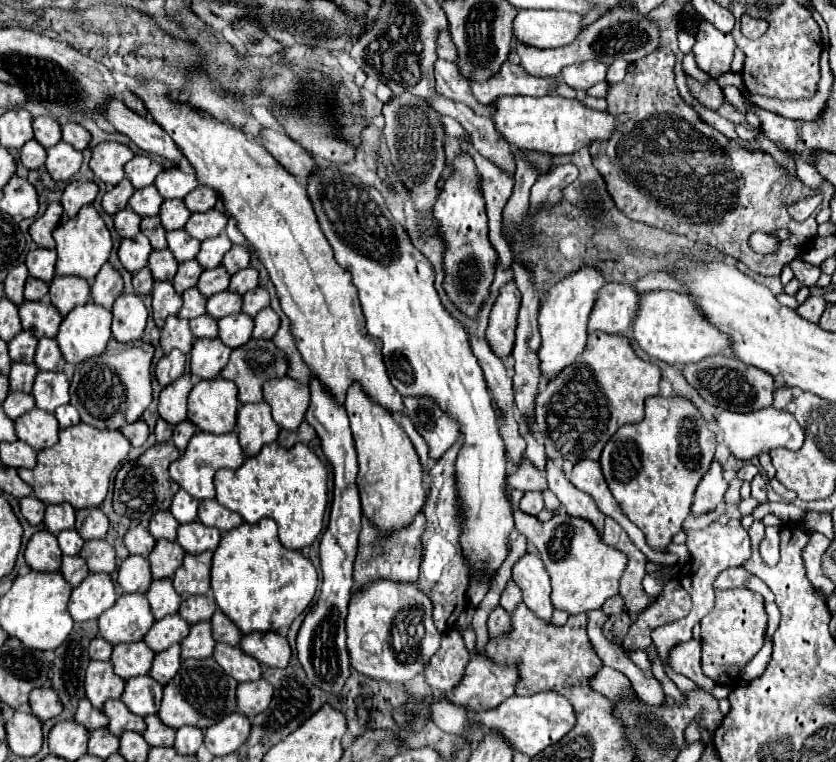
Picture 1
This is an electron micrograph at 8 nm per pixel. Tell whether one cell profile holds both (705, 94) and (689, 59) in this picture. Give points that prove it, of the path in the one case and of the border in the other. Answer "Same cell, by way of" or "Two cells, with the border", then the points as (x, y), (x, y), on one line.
Two cells, with the border (687, 75), (692, 76), (693, 78), (697, 79), (697, 81), (703, 83), (704, 85), (707, 85), (709, 81), (712, 79)

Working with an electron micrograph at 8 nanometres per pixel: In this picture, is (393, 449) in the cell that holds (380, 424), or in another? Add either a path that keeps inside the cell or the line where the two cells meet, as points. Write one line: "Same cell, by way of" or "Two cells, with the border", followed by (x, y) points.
Same cell, by way of (388, 435)

